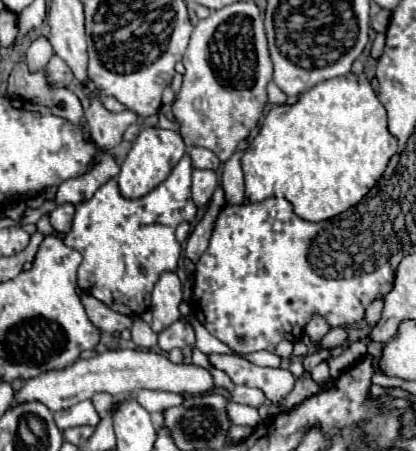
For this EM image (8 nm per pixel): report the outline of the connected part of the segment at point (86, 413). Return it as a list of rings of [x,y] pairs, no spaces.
[[[84,400],[84,402],[78,402],[72,408],[56,412],[54,422],[60,430],[66,430],[66,428],[72,428],[72,426],[84,426],[84,424],[96,426],[100,422],[100,416],[98,416],[96,408],[92,406],[92,402]]]

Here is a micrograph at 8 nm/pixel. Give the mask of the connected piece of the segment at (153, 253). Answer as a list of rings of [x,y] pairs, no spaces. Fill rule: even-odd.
[[[184,154],[170,176],[142,198],[124,198],[112,178],[92,196],[92,200],[76,206],[74,224],[64,238],[64,244],[82,254],[78,286],[84,292],[126,316],[136,316],[150,308],[150,294],[160,272],[178,268],[182,246],[174,236],[176,226],[196,218],[196,206],[190,194],[192,170],[190,156]]]

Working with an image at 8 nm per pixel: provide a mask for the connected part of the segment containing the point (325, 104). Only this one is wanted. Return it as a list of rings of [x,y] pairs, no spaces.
[[[346,74],[344,78],[320,82],[304,92],[296,104],[274,106],[270,114],[264,116],[260,134],[252,140],[252,146],[242,158],[246,198],[250,202],[260,202],[270,196],[286,198],[302,220],[328,220],[352,208],[368,194],[396,152],[396,142],[386,124],[386,110],[364,74]]]

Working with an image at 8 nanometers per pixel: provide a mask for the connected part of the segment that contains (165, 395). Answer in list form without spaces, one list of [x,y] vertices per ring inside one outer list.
[[[140,390],[136,394],[136,400],[148,410],[148,412],[162,412],[172,406],[184,404],[184,396],[172,394],[172,392],[156,392],[156,390]]]

